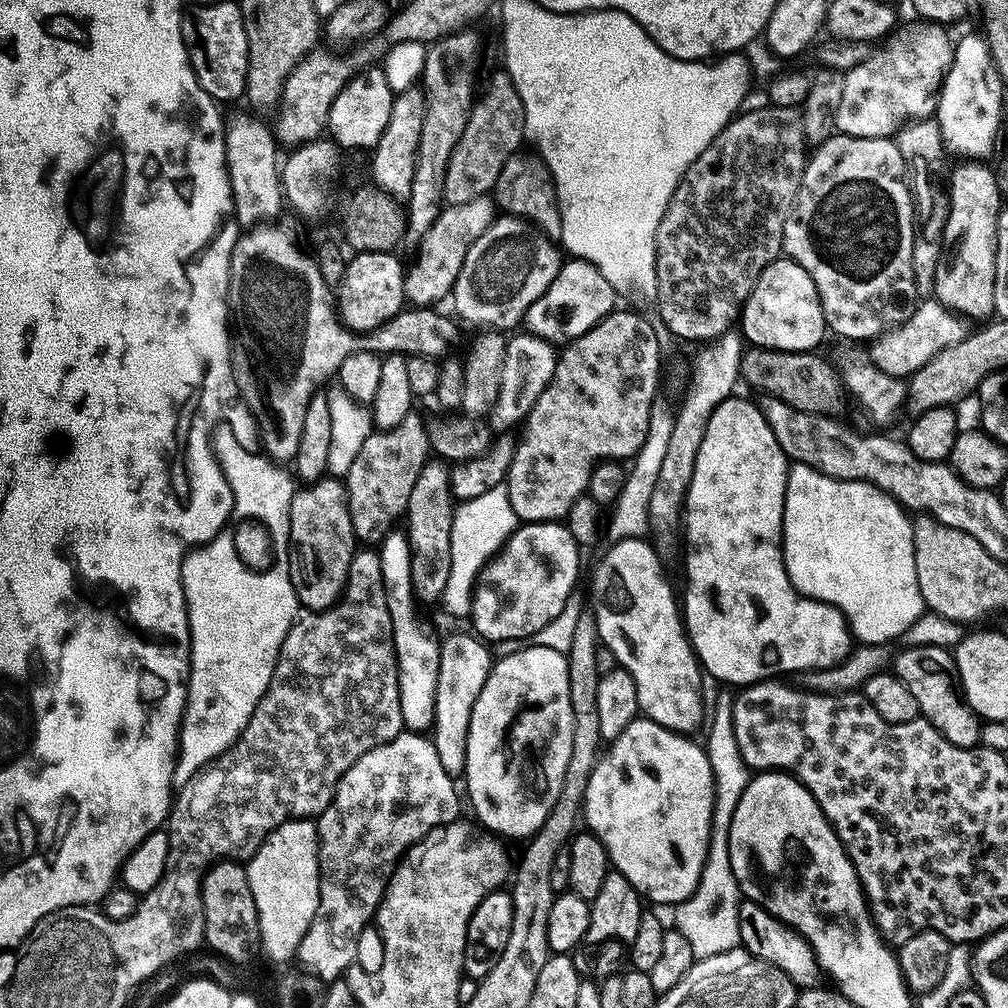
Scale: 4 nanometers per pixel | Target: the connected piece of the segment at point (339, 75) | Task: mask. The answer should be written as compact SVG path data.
M328 50L320 51L309 52L293 70L284 87L283 98L278 105L280 114L276 118L276 126L274 125L275 138L281 145L299 146L319 137L327 129L334 98L338 98L345 82L353 75L354 68L343 60L343 55L333 54Z

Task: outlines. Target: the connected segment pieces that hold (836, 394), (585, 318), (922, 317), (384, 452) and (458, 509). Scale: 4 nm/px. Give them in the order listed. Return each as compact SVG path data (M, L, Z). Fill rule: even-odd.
M749 347L740 363L740 379L754 391L765 392L765 397L781 400L794 410L814 412L818 406L824 410L832 410L830 408L836 408L840 404L842 385L833 365L831 368L822 357L816 355L820 354L815 351L783 352Z
M568 258L561 263L558 274L550 286L546 286L546 294L530 306L524 316L527 331L533 336L540 336L554 346L569 344L577 340L586 330L590 330L602 318L606 318L617 307L616 291L602 278L602 274L590 262Z
M935 298L923 299L910 314L906 323L901 324L896 329L882 333L871 341L870 358L873 363L879 366L883 372L891 376L901 378L911 377L930 358L934 358L946 346L958 346L968 337L970 331L969 321L953 308L947 308L941 300Z
M413 410L406 414L406 418L393 429L373 430L365 442L362 450L350 465L350 470L343 477L344 488L348 492L348 509L350 522L356 531L357 541L373 540L379 542L397 527L396 519L403 517L408 511L410 494L414 491L414 482L418 482L418 474L422 474L425 464L430 460L430 445L428 443L429 425Z
M504 484L494 486L494 490L486 490L486 494L478 494L478 498L465 500L455 505L450 530L450 579L446 582L442 601L442 608L445 608L450 615L467 617L471 613L477 577L487 567L489 561L500 552L504 544L511 539L517 527L518 521L514 514L514 506L510 506L510 494Z

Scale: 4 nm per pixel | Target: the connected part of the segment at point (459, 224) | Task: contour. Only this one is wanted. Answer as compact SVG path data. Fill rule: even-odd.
M491 195L479 196L471 202L450 204L441 207L440 215L421 238L415 249L416 261L407 265L404 273L404 298L412 306L436 306L439 300L451 293L454 282L458 278L458 270L462 270L462 262L466 262L466 254L484 231L496 219L498 209Z

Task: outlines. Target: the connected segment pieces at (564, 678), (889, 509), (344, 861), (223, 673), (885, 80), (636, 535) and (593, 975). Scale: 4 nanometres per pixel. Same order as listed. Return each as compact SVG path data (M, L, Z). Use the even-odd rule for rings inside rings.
M533 643L531 646L520 646L517 652L495 661L486 678L486 686L482 686L482 694L478 694L478 702L474 702L474 714L470 714L470 734L466 738L466 766L462 773L462 784L468 787L466 800L472 803L476 816L485 824L489 833L497 837L509 836L512 840L527 841L546 822L550 810L554 810L554 802L558 802L558 794L562 794L562 778L566 778L566 766L570 763L570 750L574 746L574 710L570 706L570 674L568 673L568 657L556 648L547 648L544 644Z
M793 463L789 467L786 498L784 499L784 565L792 584L803 596L809 596L811 600L821 600L827 604L833 604L839 612L844 613L844 617L848 620L848 627L852 629L853 637L861 645L888 646L891 645L891 640L896 640L899 636L900 639L907 637L909 630L926 611L924 599L918 590L918 574L914 574L914 534L909 513L887 492L869 484L867 480L835 480L834 477L828 477L808 465L799 463Z
M407 730L382 746L374 746L338 782L332 804L318 817L320 841L320 897L317 913L302 937L295 959L301 969L323 982L339 980L353 967L355 947L362 930L373 923L386 886L400 859L426 834L443 824L457 823L462 796L456 793L457 781L442 766L431 739Z
M227 530L220 532L203 548L193 548L188 553L180 571L180 581L184 583L192 653L186 681L188 697L180 720L180 742L172 775L172 783L176 786L190 782L190 778L203 772L235 744L270 686L282 642L298 615L294 577L284 576L284 564L280 564L272 576L252 576L252 572L244 572L240 560L236 560L236 552L232 552L232 540L228 540Z
M925 23L924 33L917 40L904 44L901 48L888 48L885 52L873 51L866 62L854 66L844 73L846 86L842 89L842 103L836 115L836 132L854 138L891 137L901 127L902 122L913 118L928 118L936 111L937 96L944 84L944 75L952 64L953 37L948 37L949 29L938 24Z
M657 398L652 403L650 410L650 430L646 430L646 442L637 450L636 455L631 457L630 467L624 477L624 485L620 494L614 502L612 521L607 521L606 536L608 532L609 541L617 540L643 540L649 534L654 517L651 510L651 498L654 495L654 486L658 483L658 473L669 448L670 433L674 430L674 418L676 417L673 405L668 405L664 398Z
M610 870L606 882L602 882L602 890L598 890L598 898L590 903L590 926L571 957L580 977L585 981L599 982L617 975L625 967L628 948L634 942L634 934L638 934L642 897L622 873Z

